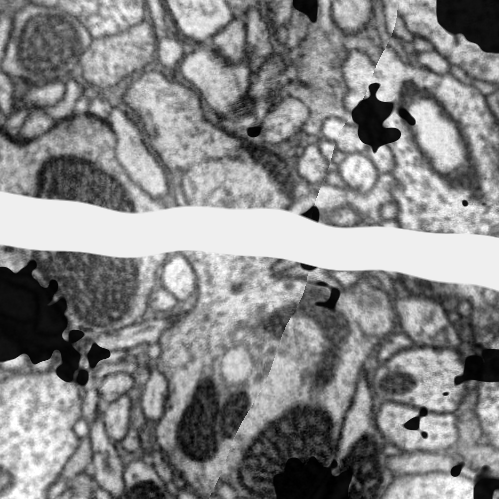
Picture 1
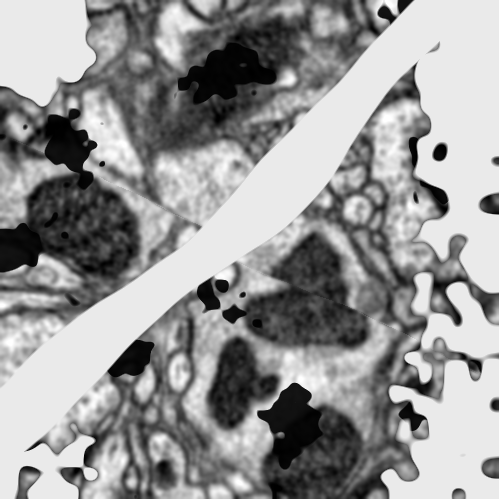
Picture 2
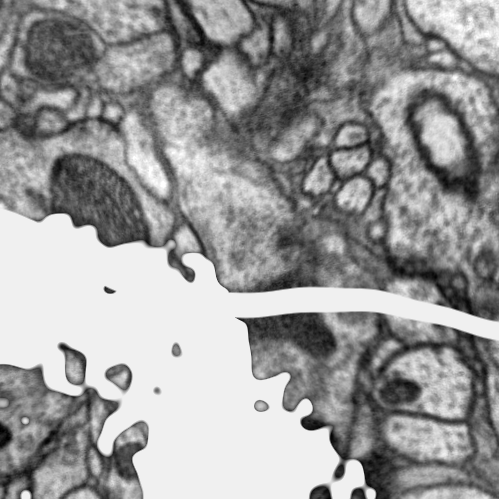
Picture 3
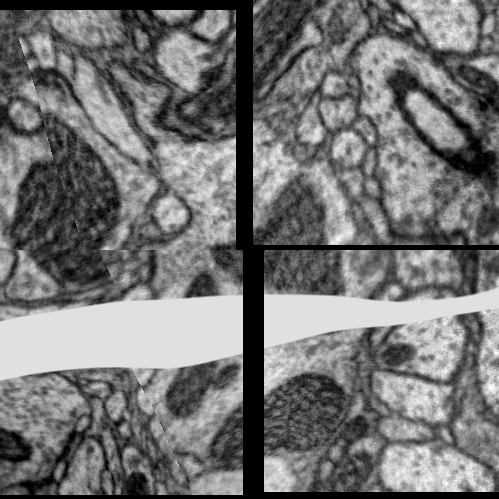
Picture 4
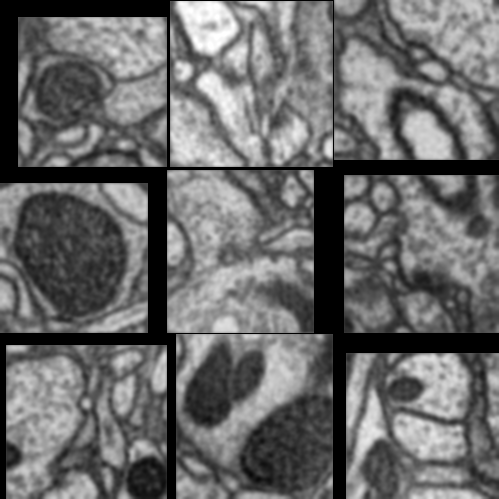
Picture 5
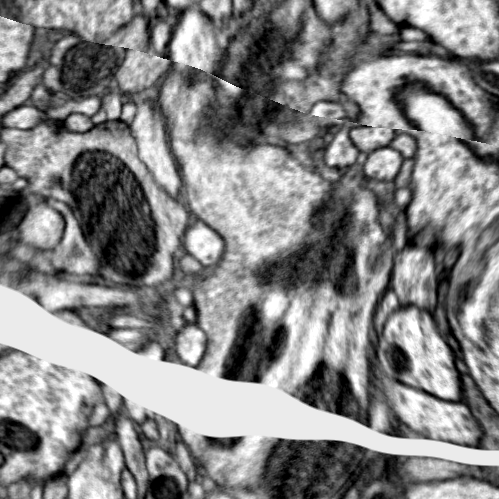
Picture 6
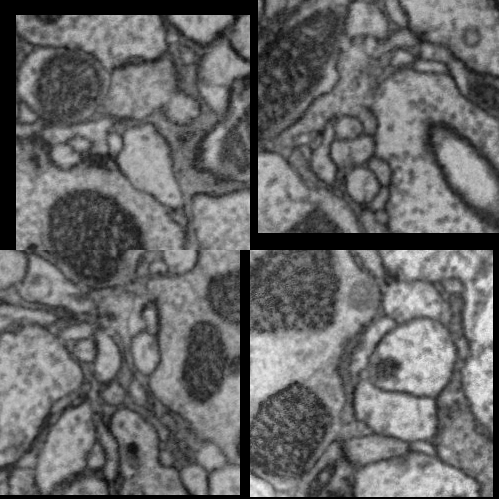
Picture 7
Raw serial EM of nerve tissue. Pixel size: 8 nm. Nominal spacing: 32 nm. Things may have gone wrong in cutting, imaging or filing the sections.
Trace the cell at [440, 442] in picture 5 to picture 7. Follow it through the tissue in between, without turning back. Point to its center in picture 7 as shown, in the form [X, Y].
[397, 415]

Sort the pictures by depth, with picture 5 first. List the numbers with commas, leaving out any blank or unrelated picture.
5, 1, 3, 6, 4, 2, 7

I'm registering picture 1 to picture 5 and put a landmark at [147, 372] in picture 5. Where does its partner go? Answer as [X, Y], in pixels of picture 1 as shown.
[139, 397]

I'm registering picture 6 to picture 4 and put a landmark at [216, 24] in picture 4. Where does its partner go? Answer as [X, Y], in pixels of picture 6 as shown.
[220, 1]

